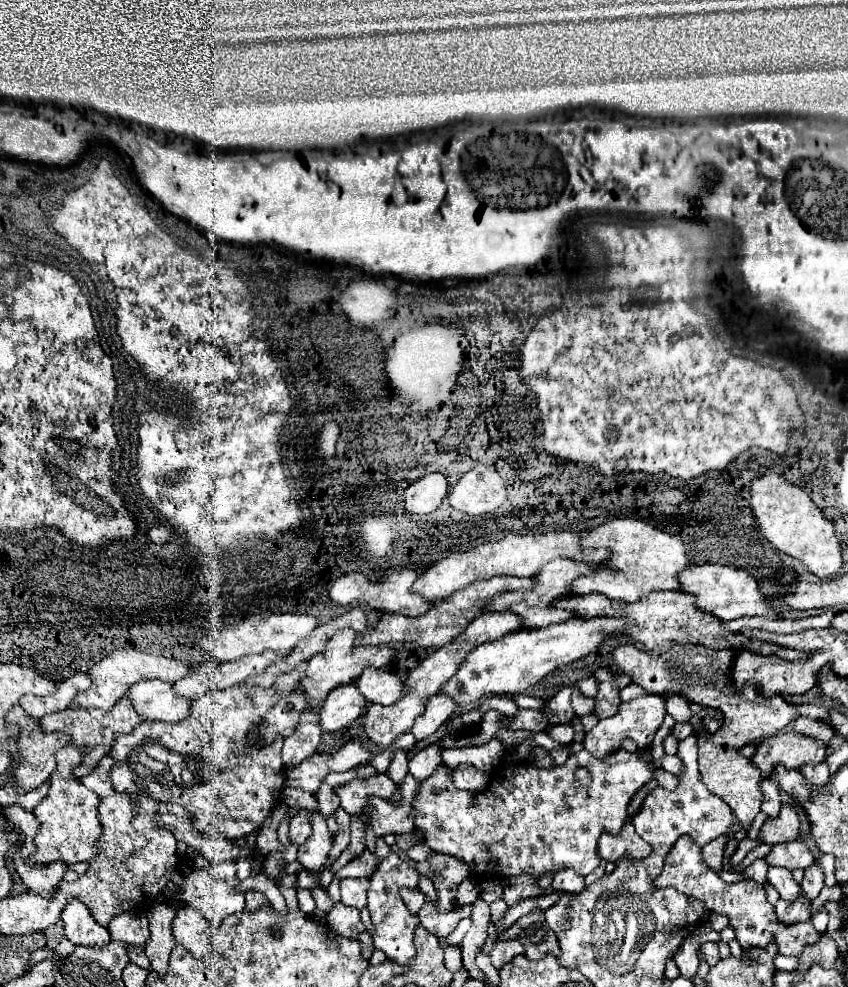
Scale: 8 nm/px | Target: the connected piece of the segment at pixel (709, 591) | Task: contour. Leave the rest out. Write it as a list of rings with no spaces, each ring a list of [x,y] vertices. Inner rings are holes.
[[[703,563],[703,565],[691,565],[689,569],[683,569],[677,575],[677,579],[681,581],[681,593],[693,595],[697,609],[713,613],[717,619],[729,621],[729,619],[739,619],[745,615],[781,619],[783,611],[779,609],[777,601],[765,599],[759,591],[755,577],[751,577],[749,573],[745,573],[741,569],[733,569],[729,565],[717,565],[717,563],[715,565]]]

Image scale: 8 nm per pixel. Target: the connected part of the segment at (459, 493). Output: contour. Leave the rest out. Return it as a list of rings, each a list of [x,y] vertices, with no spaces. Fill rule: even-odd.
[[[477,465],[467,471],[447,495],[453,509],[469,515],[483,515],[495,511],[505,501],[507,489],[493,467]]]

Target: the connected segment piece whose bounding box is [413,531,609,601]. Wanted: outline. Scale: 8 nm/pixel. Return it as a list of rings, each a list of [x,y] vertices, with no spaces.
[[[553,531],[553,533],[543,533],[543,535],[505,535],[499,541],[485,543],[469,551],[457,551],[433,563],[429,569],[421,573],[413,589],[417,589],[417,593],[421,593],[425,601],[441,601],[443,597],[449,597],[453,591],[463,589],[465,585],[477,579],[491,579],[495,575],[533,577],[539,565],[557,557],[565,557],[573,561],[593,561],[593,563],[601,563],[603,559],[609,557],[607,549],[581,549],[579,539],[581,535],[577,531]]]

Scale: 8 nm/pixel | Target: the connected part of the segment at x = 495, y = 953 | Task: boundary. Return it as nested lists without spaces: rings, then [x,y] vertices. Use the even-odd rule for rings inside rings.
[[[509,939],[509,941],[497,941],[489,955],[491,955],[491,963],[497,969],[501,969],[505,963],[513,959],[515,953],[523,953],[523,945],[517,939]]]

